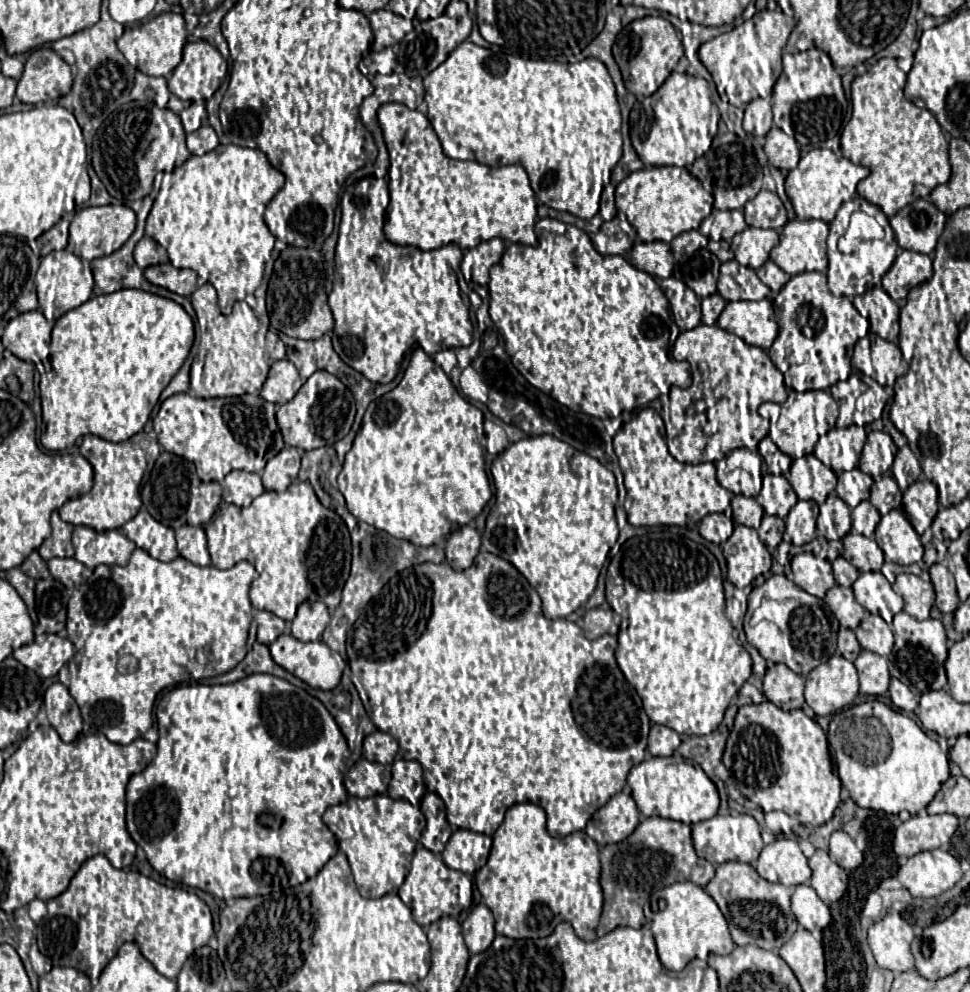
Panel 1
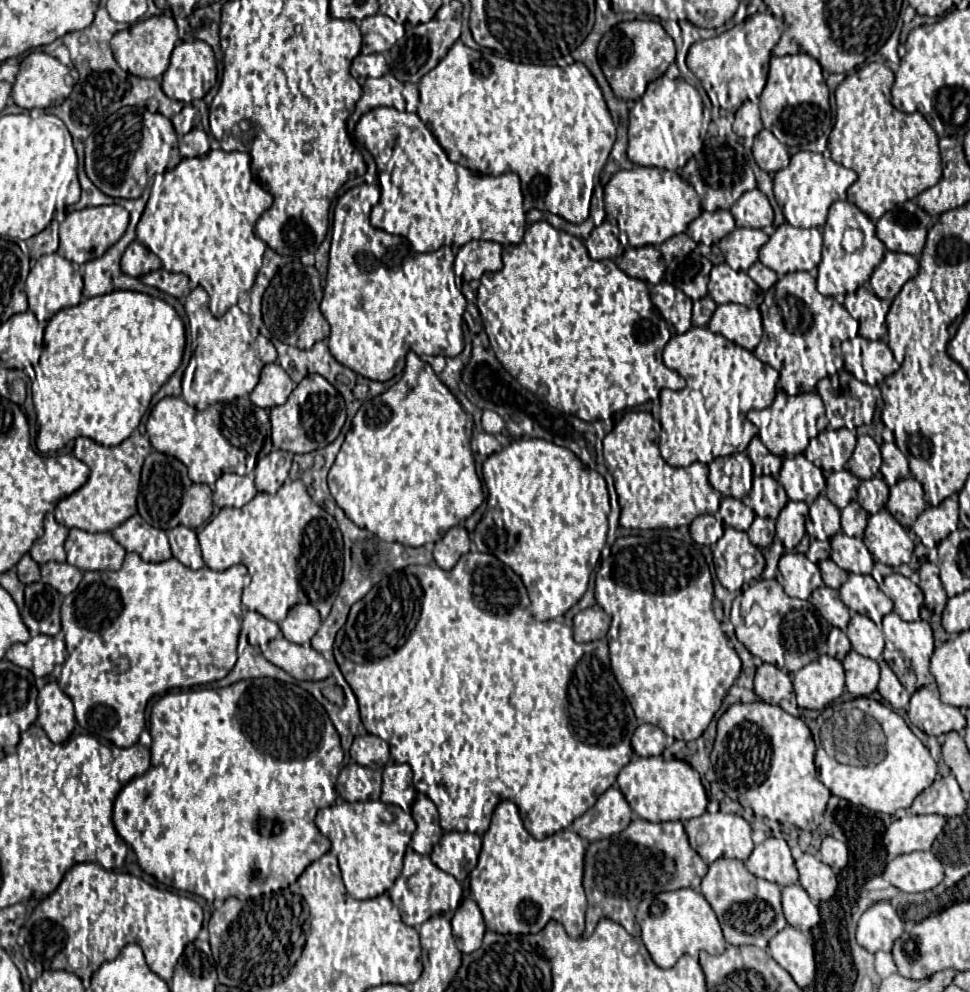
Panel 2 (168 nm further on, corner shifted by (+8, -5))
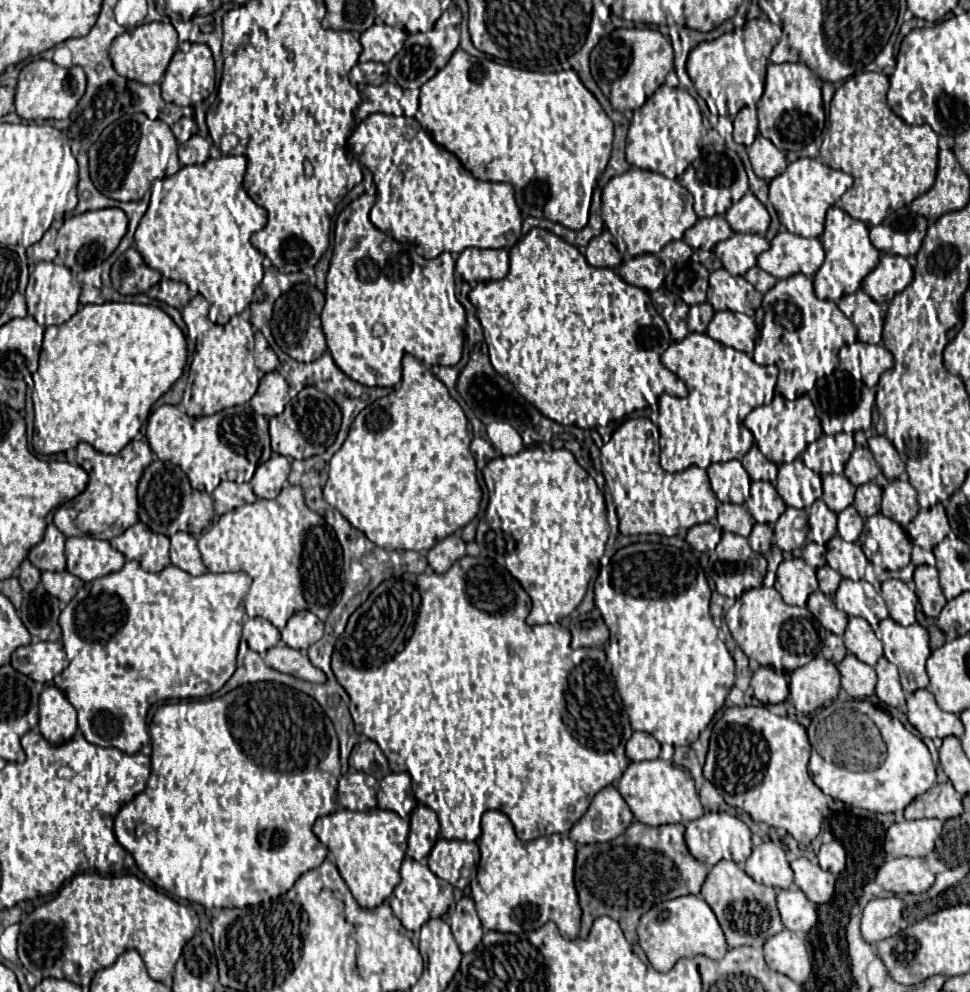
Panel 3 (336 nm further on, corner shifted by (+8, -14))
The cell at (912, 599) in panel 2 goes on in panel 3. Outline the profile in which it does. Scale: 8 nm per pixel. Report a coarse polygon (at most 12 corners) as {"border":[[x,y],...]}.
{"border":[[902,580],[882,582],[890,618],[916,622],[918,598]]}

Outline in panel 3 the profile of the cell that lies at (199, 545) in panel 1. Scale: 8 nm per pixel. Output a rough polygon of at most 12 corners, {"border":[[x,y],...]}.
{"border":[[170,536],[170,560],[192,576],[206,574],[196,538]]}

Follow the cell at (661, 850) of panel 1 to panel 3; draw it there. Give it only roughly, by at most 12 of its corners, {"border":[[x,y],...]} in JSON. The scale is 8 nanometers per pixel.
{"border":[[632,822],[578,846],[580,938],[598,916],[636,944],[644,912],[700,894],[684,824]]}

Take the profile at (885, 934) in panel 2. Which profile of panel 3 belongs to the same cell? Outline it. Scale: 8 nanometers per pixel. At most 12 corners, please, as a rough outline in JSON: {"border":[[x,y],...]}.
{"border":[[900,896],[870,900],[862,916],[864,940],[905,930]]}

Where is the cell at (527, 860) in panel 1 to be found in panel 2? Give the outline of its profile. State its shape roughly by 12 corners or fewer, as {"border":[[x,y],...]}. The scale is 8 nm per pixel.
{"border":[[512,801],[482,837],[470,891],[486,927],[584,933],[586,847],[534,839]]}

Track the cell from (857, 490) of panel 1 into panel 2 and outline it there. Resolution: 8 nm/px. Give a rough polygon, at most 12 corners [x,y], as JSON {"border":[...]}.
{"border":[[848,469],[826,477],[826,497],[844,509],[858,497],[860,479]]}

